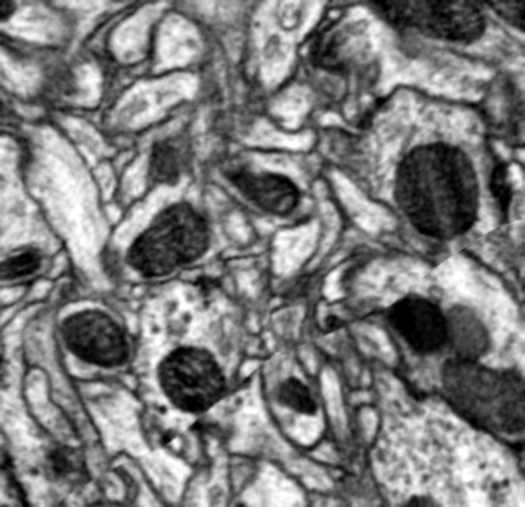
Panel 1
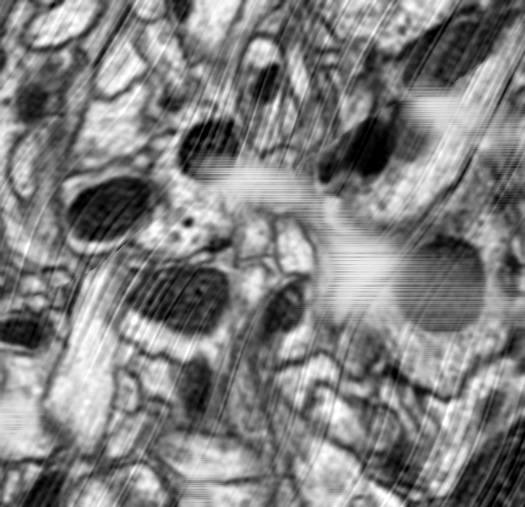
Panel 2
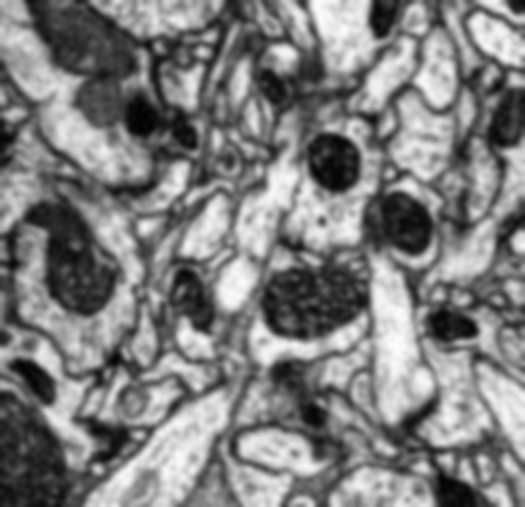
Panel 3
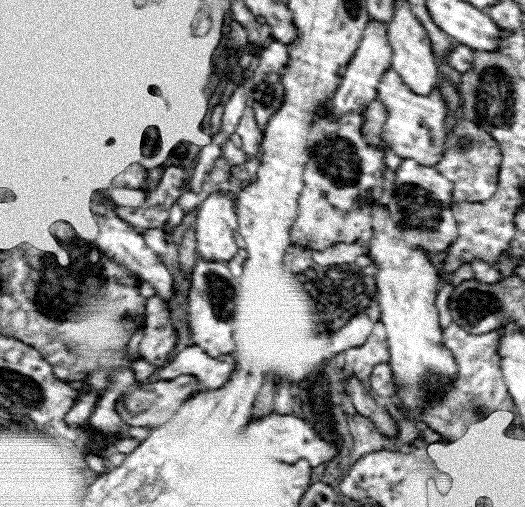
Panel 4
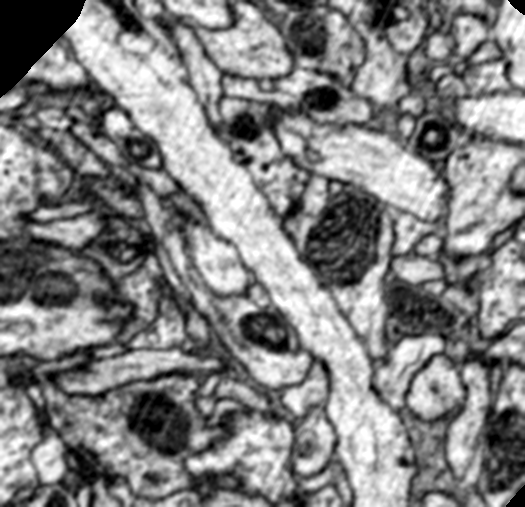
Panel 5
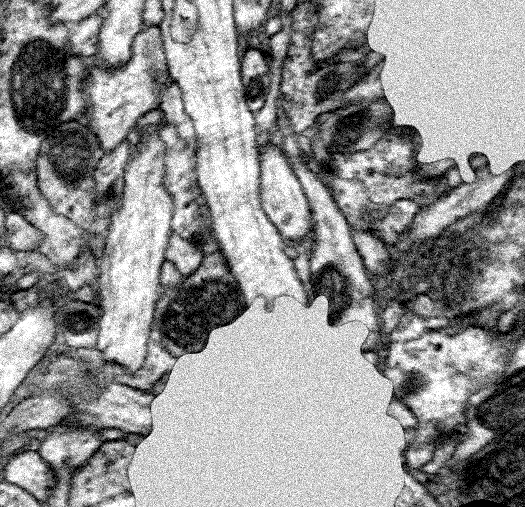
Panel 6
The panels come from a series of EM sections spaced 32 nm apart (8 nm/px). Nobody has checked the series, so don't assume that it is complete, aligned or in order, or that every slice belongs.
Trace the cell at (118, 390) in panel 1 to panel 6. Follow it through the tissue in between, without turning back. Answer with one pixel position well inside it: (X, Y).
(118, 99)

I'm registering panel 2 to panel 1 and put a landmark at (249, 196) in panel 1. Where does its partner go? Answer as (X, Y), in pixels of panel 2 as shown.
(265, 311)

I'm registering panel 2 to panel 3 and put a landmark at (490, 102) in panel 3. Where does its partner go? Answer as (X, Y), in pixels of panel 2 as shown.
(58, 82)

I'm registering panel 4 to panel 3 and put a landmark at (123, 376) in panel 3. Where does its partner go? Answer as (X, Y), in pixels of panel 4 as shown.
(129, 376)

